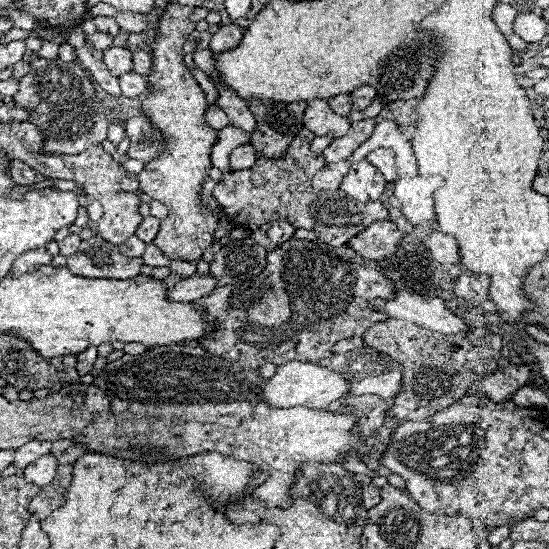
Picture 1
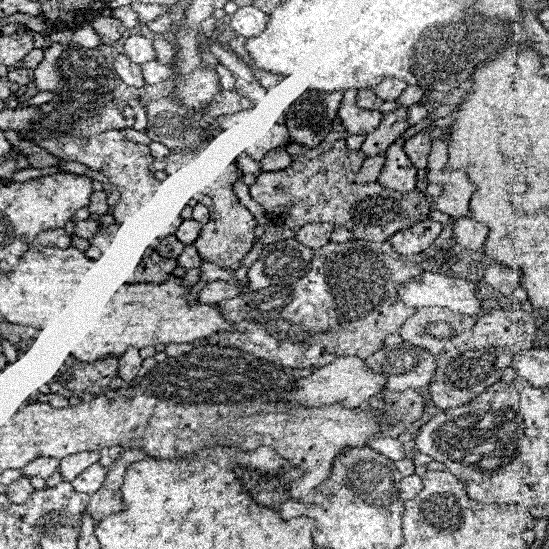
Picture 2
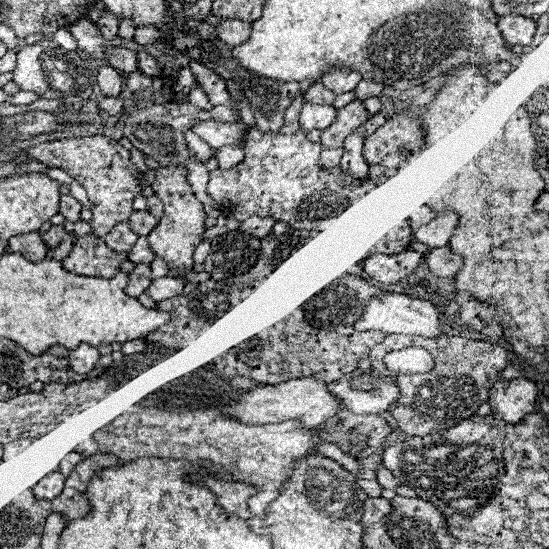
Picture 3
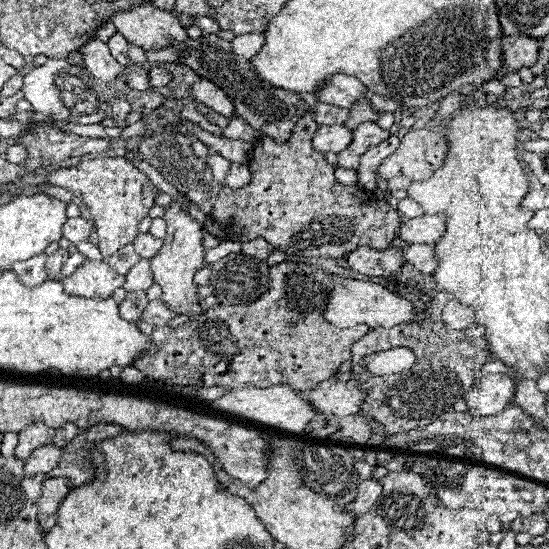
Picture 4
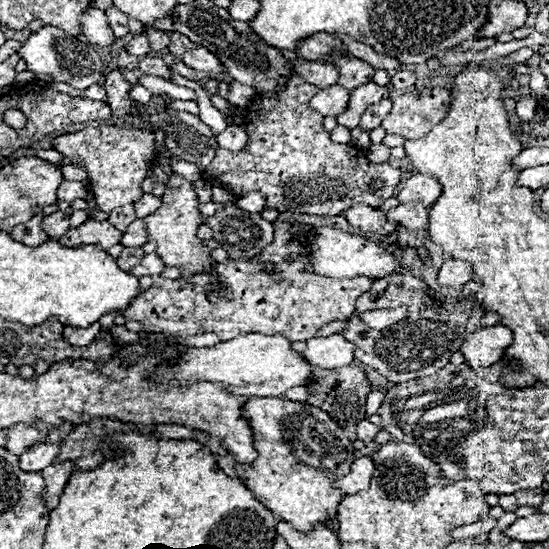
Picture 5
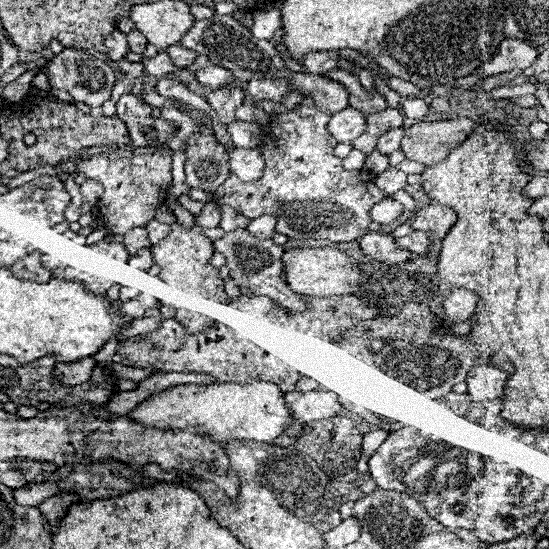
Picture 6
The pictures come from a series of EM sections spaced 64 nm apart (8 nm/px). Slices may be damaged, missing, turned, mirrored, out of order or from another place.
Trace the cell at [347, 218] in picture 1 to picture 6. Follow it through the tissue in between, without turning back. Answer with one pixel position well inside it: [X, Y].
[303, 186]

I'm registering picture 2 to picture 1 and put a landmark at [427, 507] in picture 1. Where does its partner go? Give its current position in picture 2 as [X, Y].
[469, 493]

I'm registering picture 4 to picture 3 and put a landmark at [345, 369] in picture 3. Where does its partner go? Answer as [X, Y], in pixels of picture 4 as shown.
[327, 367]

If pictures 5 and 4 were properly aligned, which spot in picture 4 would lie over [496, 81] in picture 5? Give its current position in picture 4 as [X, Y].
[503, 126]

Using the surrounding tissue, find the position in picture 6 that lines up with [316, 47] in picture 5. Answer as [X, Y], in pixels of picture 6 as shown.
[332, 67]

